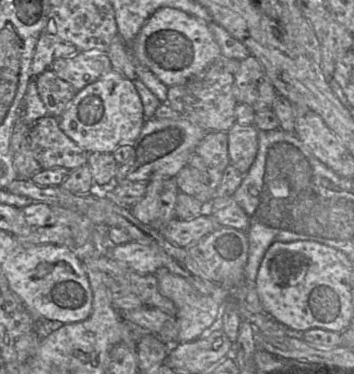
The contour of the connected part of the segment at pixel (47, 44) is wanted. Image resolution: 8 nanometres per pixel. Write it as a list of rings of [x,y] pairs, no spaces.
[[[42,33],[34,50],[31,78],[36,80],[42,72],[51,68],[56,59],[71,57],[78,52],[71,42],[49,33]]]

